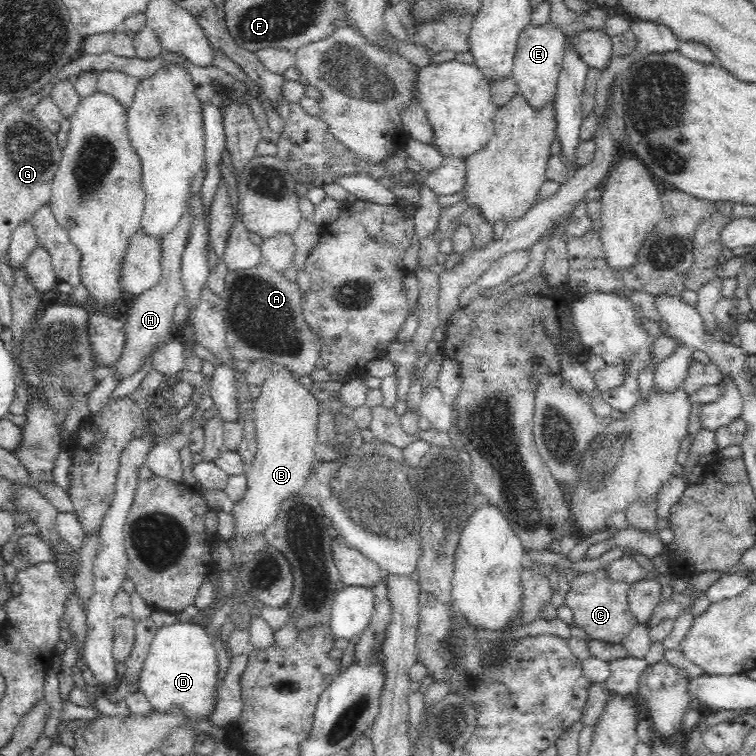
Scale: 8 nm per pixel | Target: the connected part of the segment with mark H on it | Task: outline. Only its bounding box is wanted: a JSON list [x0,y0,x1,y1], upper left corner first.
[112,207,192,381]

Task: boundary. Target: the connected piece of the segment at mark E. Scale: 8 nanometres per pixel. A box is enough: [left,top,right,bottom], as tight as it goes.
[512,22,567,110]

